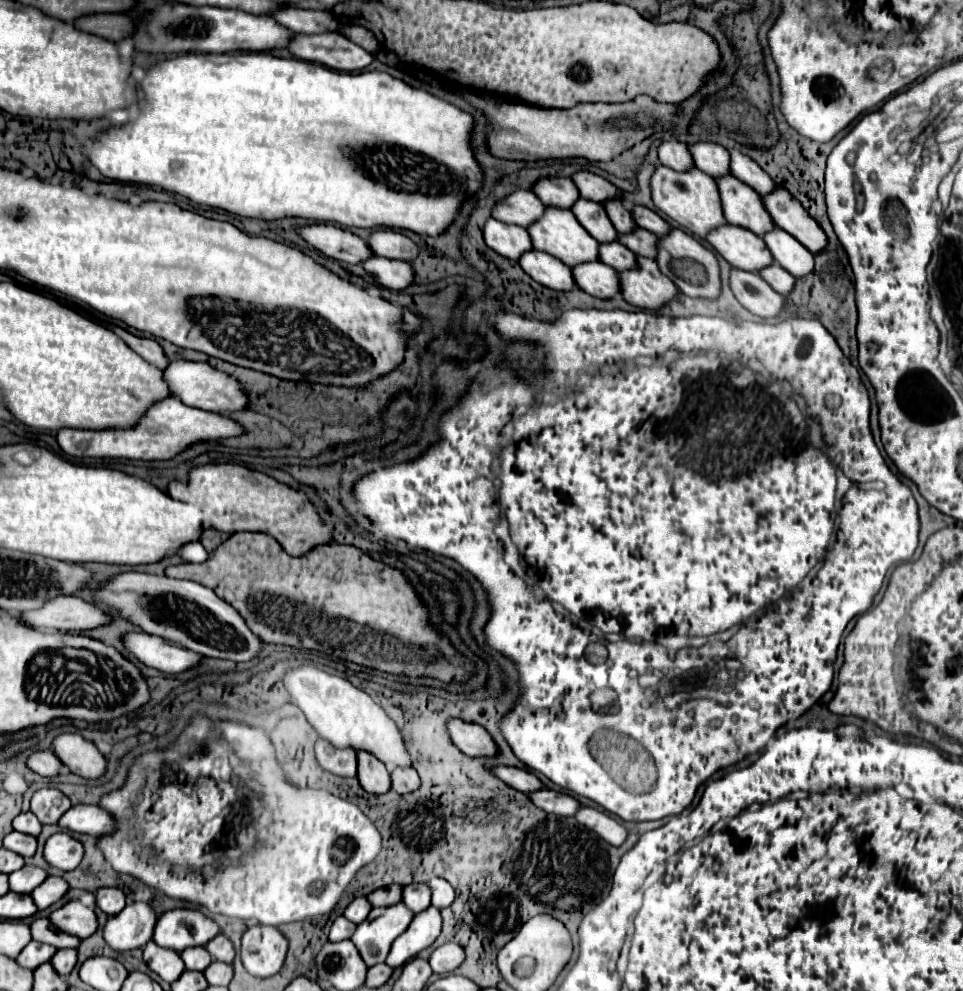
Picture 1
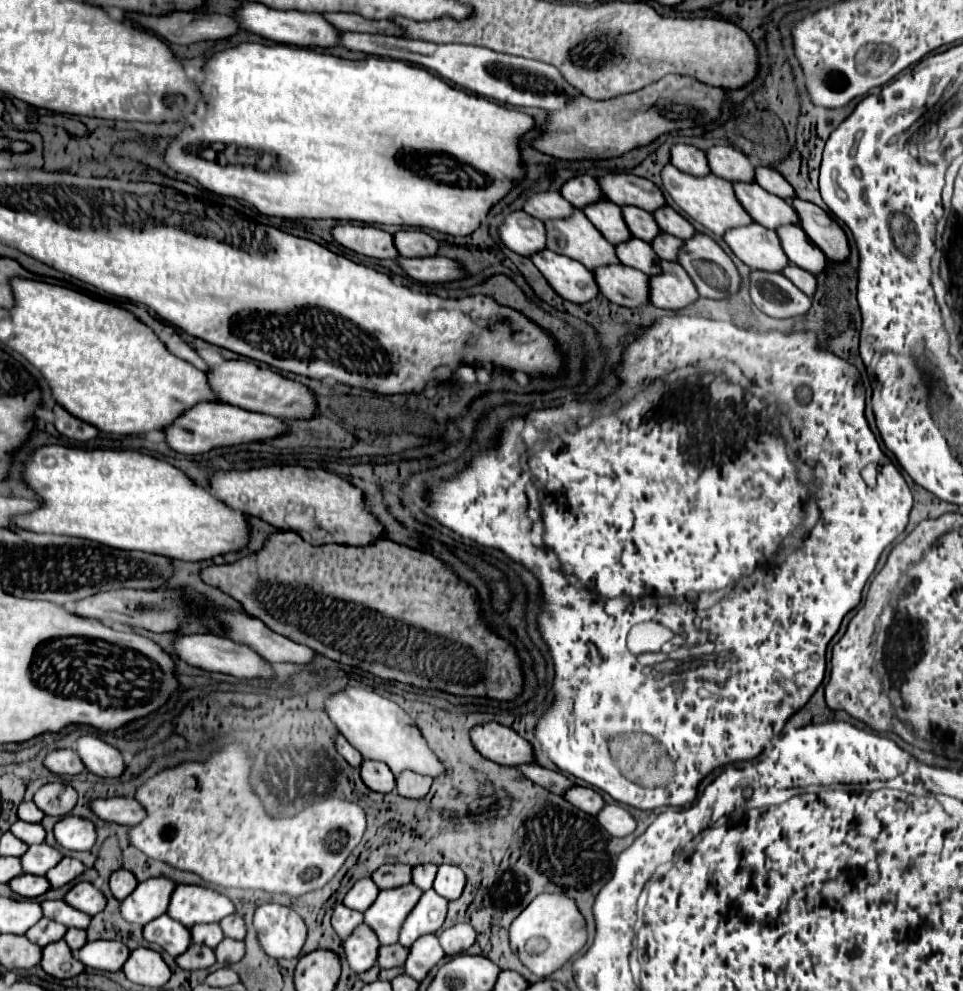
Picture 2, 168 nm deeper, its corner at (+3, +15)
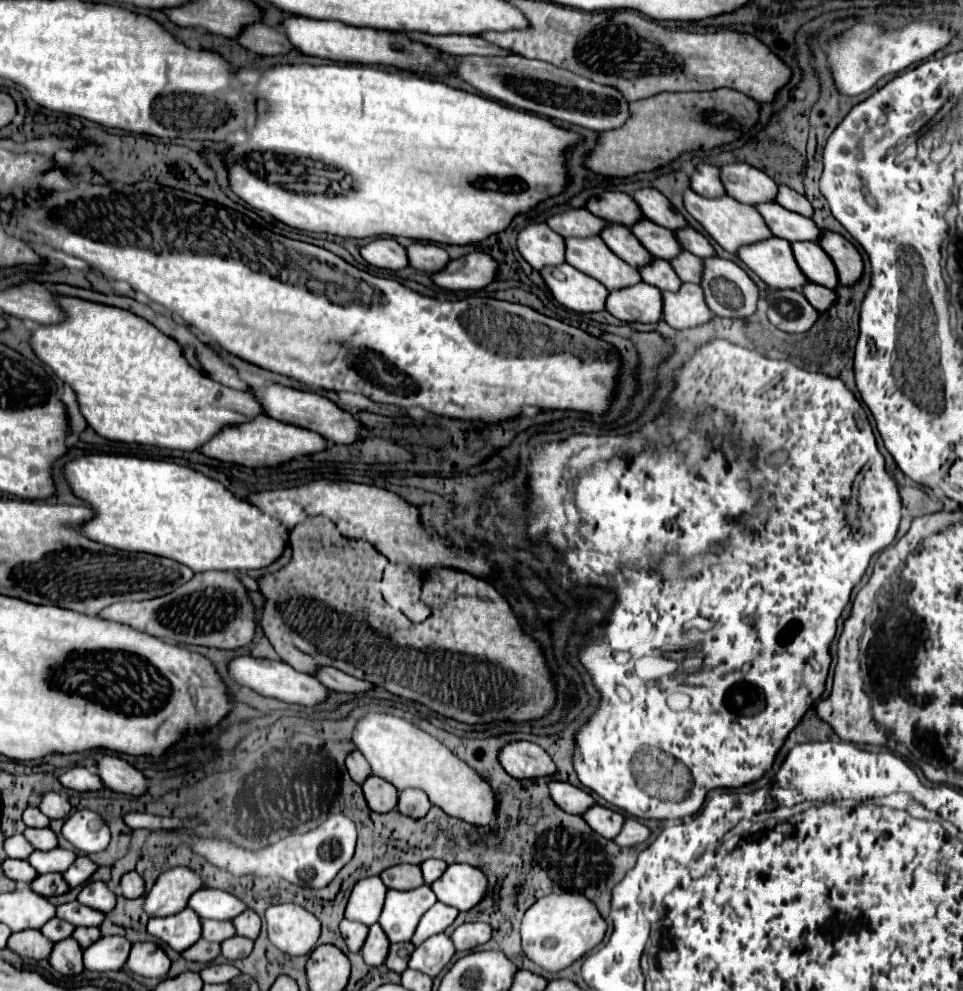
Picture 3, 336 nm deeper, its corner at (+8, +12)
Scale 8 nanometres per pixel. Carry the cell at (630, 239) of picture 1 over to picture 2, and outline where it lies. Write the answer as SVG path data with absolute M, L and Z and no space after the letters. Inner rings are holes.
M661 233L653 243L651 247L655 249L655 253L663 259L663 261L673 261L677 263L677 255L679 255L679 249L683 247L683 241L673 237L673 235L667 235L667 233Z

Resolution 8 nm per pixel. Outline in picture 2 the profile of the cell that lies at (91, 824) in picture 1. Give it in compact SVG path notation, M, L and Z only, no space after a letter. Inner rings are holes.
M113 797L113 799L97 799L91 803L95 815L105 821L115 821L121 825L137 825L145 819L143 805L133 797Z

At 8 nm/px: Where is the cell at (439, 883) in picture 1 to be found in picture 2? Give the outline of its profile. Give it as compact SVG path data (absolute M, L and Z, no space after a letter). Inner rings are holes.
M441 865L439 873L435 877L433 889L441 897L445 897L449 901L455 901L457 897L461 897L463 889L465 889L465 873L457 865Z

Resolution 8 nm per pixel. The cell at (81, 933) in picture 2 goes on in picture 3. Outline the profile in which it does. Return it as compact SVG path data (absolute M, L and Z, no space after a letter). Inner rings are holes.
M76 928L74 932L72 932L72 938L80 944L80 948L84 950L84 948L88 948L92 942L96 942L98 938L100 938L100 932L98 932L98 928Z

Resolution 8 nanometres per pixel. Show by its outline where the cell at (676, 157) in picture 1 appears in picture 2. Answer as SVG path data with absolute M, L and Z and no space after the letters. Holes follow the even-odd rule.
M673 145L671 149L671 163L689 175L705 175L709 173L707 157L693 145Z

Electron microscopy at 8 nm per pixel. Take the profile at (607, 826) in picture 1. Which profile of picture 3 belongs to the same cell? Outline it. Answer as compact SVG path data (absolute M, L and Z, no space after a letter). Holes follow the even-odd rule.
M628 816L624 820L624 824L622 824L620 834L614 838L614 842L620 844L620 846L634 846L634 844L644 842L648 838L648 834L650 834L650 830L640 820L636 820L633 816Z

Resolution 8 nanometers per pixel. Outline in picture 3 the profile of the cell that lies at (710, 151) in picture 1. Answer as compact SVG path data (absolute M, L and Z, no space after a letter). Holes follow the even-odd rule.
M744 162L720 166L720 180L726 194L744 204L772 202L776 196L776 182L762 170Z

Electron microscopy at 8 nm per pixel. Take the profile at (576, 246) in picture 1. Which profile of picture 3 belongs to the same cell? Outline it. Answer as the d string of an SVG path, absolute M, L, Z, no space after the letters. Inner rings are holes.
M600 236L586 238L564 238L566 242L566 262L576 270L596 278L608 290L626 288L640 282L636 268L620 260L610 248L600 240Z

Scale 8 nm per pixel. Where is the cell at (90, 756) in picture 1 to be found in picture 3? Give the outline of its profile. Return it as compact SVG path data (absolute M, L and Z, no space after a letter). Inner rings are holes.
M108 754L98 760L96 768L102 784L114 792L124 792L134 796L140 796L146 792L144 776L122 758Z

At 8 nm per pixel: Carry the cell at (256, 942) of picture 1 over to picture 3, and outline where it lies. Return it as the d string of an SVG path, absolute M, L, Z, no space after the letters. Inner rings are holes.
M296 904L270 906L264 912L268 940L288 956L304 956L316 948L320 922L308 910Z

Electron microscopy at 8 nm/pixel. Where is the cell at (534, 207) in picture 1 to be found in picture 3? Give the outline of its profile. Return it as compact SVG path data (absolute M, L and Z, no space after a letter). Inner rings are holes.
M578 208L578 210L566 210L560 214L554 214L546 220L546 224L558 232L560 236L594 236L600 234L600 228L604 228L604 220L598 216L592 216L588 210Z

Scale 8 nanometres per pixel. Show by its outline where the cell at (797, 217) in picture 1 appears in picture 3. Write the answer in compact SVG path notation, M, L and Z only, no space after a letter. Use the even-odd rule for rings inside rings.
M822 230L818 244L824 248L824 252L832 258L838 278L842 284L854 284L862 274L862 258L858 250L840 234L832 230Z

